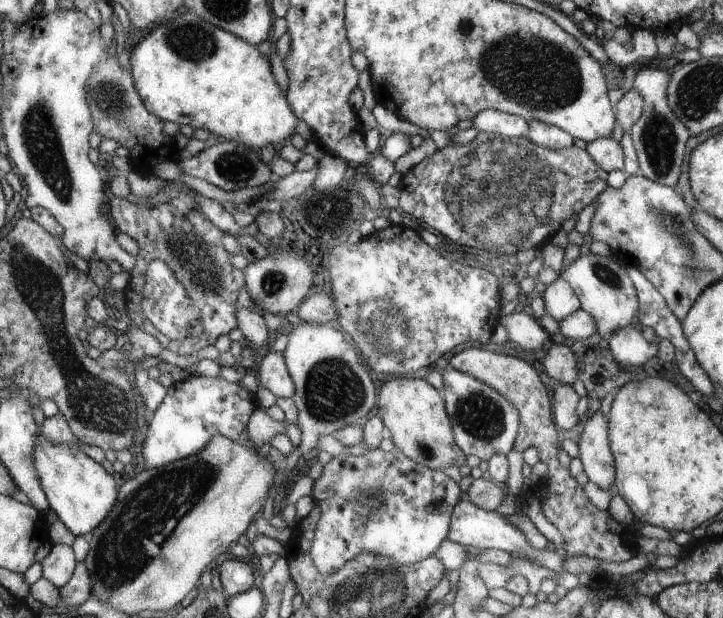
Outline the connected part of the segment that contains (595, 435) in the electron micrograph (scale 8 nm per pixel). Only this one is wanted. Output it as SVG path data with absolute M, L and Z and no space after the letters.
M601 410L594 412L586 420L579 440L580 460L587 479L600 486L602 490L610 490L614 486L616 466L610 450L608 416Z

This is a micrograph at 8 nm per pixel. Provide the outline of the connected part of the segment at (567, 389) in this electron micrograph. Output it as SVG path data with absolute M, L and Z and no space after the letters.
M551 382L553 395L551 395L554 422L562 428L562 430L570 430L574 428L580 417L578 416L577 406L579 404L579 396L574 391L572 384L564 384L564 382Z

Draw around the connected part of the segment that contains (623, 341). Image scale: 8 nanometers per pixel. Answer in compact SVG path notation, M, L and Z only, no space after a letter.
M635 322L628 324L626 328L616 330L607 340L608 348L614 356L614 360L622 368L638 370L640 372L644 364L659 353L657 338L652 338Z

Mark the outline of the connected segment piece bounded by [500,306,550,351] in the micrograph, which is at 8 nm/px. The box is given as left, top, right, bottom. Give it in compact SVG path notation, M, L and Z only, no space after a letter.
M522 306L510 316L502 316L500 324L506 328L508 338L512 344L518 344L520 348L526 350L544 349L544 343L550 334L542 327L540 321L536 319L525 306Z

